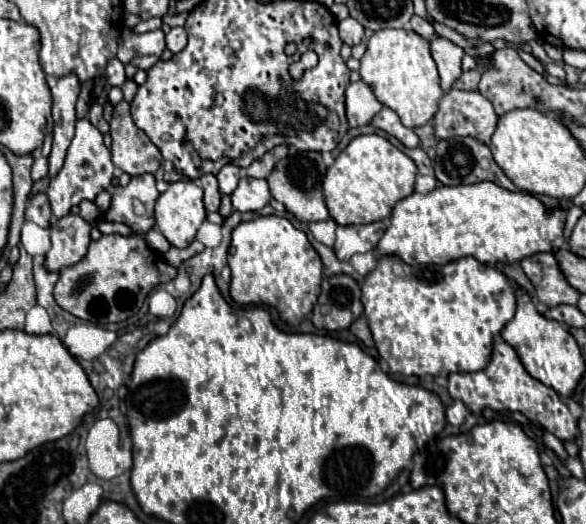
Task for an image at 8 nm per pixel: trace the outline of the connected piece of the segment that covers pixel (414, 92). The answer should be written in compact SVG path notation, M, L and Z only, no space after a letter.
M408 29L376 31L366 43L366 53L360 59L358 71L362 81L374 91L376 99L382 105L394 109L406 127L420 127L436 115L438 99L444 93L440 89L440 77L430 53L430 43L418 33Z

